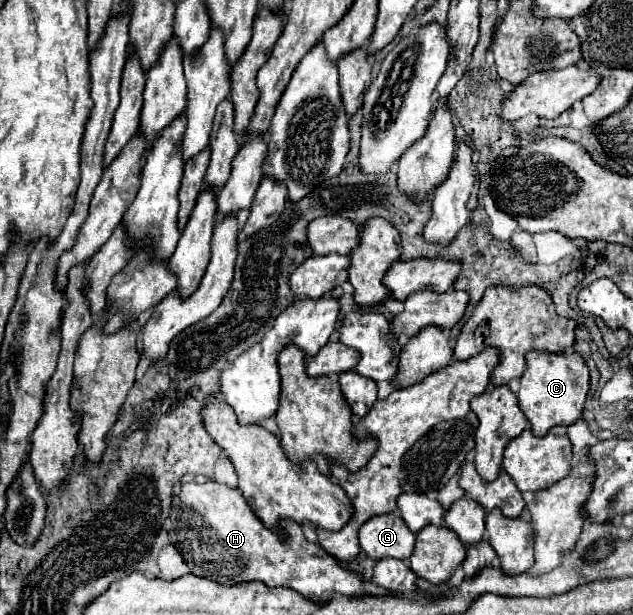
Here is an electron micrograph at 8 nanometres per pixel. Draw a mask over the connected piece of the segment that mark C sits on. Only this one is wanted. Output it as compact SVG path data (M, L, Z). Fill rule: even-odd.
M532 350L526 354L526 372L520 378L518 404L536 436L546 436L554 426L570 426L582 418L590 376L580 354L550 354Z

